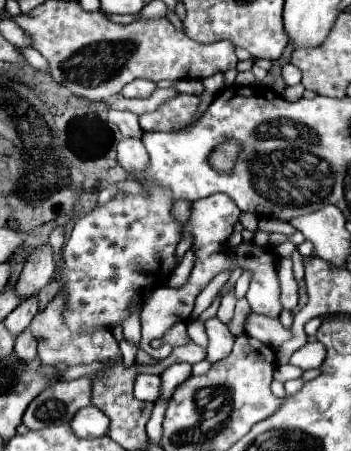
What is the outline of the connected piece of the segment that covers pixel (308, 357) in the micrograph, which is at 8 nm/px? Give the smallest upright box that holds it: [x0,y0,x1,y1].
[289,341,326,369]

